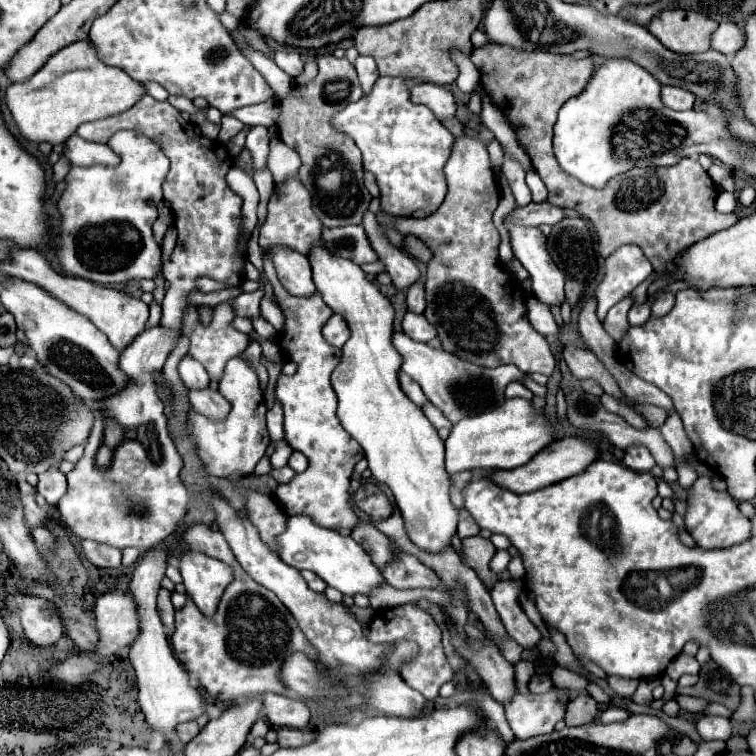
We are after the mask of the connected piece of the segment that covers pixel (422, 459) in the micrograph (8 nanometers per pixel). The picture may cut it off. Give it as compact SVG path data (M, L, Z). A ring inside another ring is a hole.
M318 239L312 243L312 249L308 251L308 259L312 265L312 279L322 295L324 303L334 311L344 315L348 321L348 327L352 331L350 339L342 347L342 361L332 373L332 387L338 395L338 419L346 431L350 431L352 437L362 445L364 455L368 459L368 467L376 481L386 483L390 491L394 493L396 505L404 519L404 529L410 537L410 541L426 551L426 553L442 553L444 547L452 545L452 537L458 529L458 509L450 501L450 489L452 479L444 471L444 441L438 437L436 429L430 425L426 415L418 405L414 405L398 385L398 371L400 371L400 353L392 345L392 321L394 321L394 309L390 301L380 293L380 289L366 279L366 273L360 269L360 265L340 259L338 255L332 255Z

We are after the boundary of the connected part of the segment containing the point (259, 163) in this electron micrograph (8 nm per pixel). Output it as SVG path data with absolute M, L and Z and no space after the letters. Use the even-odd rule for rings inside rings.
M252 127L248 137L246 137L246 149L250 149L252 159L254 159L254 169L266 167L266 157L268 157L268 133L264 127Z

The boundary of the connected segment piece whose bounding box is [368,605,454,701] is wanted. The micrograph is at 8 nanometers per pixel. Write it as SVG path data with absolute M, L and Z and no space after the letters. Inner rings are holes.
M400 605L400 607L394 607L394 609L386 609L386 611L380 611L376 613L372 625L370 625L370 633L368 633L368 639L374 641L374 643L394 643L398 639L410 639L410 641L416 641L420 645L420 653L416 659L412 659L410 663L406 663L400 671L402 679L416 691L420 691L426 699L436 699L438 697L438 689L452 681L454 679L454 671L452 667L448 665L446 661L446 655L444 655L444 649L442 649L442 631L440 627L434 623L434 619L414 607L414 605Z

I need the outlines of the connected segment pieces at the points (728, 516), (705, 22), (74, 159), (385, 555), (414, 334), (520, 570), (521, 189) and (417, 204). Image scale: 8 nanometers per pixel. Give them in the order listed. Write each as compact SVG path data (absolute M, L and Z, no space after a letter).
M698 477L694 485L688 489L684 523L686 531L694 537L696 545L702 549L726 549L744 543L748 537L752 537L750 519L740 513L738 501L728 491L716 491L712 487L710 477Z
M664 9L650 21L648 31L676 53L702 53L710 49L710 35L716 27L716 21L698 11Z
M72 135L64 143L64 153L62 153L72 165L88 167L96 163L106 163L106 165L116 165L118 157L112 153L108 145L102 143L88 143L80 139L78 135Z
M358 521L356 527L352 529L352 535L350 535L354 541L358 541L370 555L372 555L372 561L384 569L390 559L392 559L392 545L390 545L390 539L380 533L372 523L368 521Z
M406 313L402 325L404 325L404 333L408 337L412 337L414 341L424 341L426 343L426 341L436 337L436 329L426 321L424 315L410 315L410 313Z
M520 556L512 557L507 570L509 571L511 578L514 579L522 579L526 574L525 567Z
M504 153L501 170L508 179L512 194L516 199L516 209L528 205L530 203L530 189L526 185L526 171L524 171L523 167Z
M380 77L372 91L356 103L348 103L332 115L336 131L354 139L362 151L364 167L372 171L380 187L380 203L386 213L404 217L428 217L440 207L447 193L444 166L455 137L424 105L410 103L410 91L400 77Z

